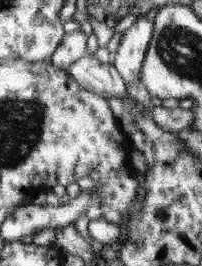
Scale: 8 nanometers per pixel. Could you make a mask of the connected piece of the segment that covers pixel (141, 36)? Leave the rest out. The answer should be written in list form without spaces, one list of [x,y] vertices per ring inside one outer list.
[[[139,16],[136,23],[121,36],[117,52],[112,57],[112,64],[120,72],[125,83],[141,80],[144,60],[148,55],[154,32],[154,23],[148,22],[146,16]]]

